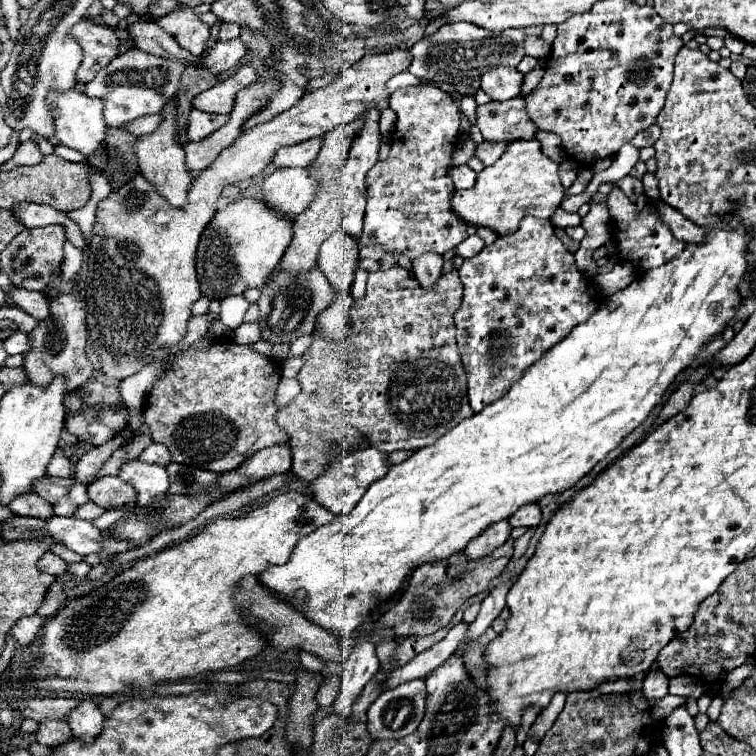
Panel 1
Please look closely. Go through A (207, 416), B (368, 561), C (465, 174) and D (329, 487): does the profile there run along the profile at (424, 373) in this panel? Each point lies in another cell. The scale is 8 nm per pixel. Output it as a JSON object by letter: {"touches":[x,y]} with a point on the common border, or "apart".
{"A":{"touches":[279,426]},"B":{"touches":[446,432]},"C":"apart","D":{"touches":[379,450]}}

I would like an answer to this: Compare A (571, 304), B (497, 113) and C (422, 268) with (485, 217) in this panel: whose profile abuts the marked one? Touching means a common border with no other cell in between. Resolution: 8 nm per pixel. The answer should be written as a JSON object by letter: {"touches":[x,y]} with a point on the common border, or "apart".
{"A":{"touches":[520,220]},"B":{"touches":[521,139]},"C":"apart"}

